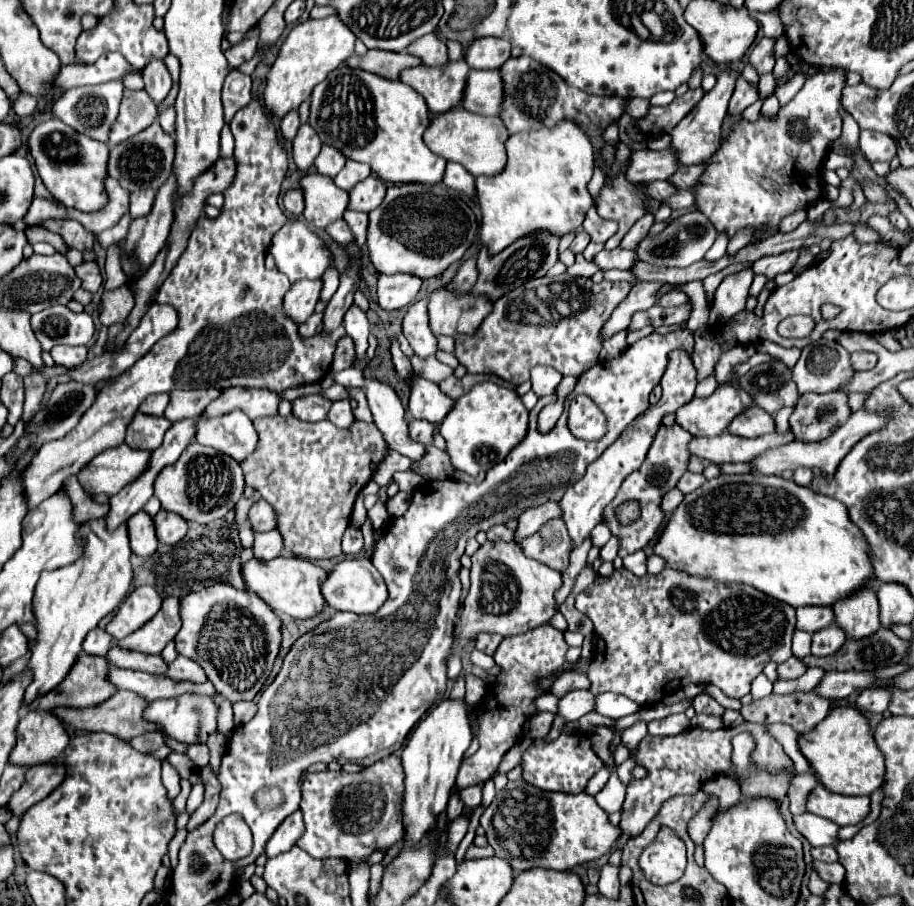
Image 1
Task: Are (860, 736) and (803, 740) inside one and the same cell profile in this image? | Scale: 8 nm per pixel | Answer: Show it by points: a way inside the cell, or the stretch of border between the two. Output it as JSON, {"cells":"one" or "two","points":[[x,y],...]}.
{"cells":"one","points":[[814,748]]}

